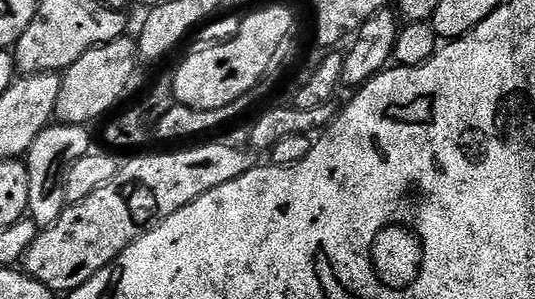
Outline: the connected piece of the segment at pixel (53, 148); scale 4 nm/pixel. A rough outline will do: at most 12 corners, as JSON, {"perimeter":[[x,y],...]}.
{"perimeter":[[55,122],[24,162],[40,229],[66,210],[66,170],[91,154],[83,125]]}

